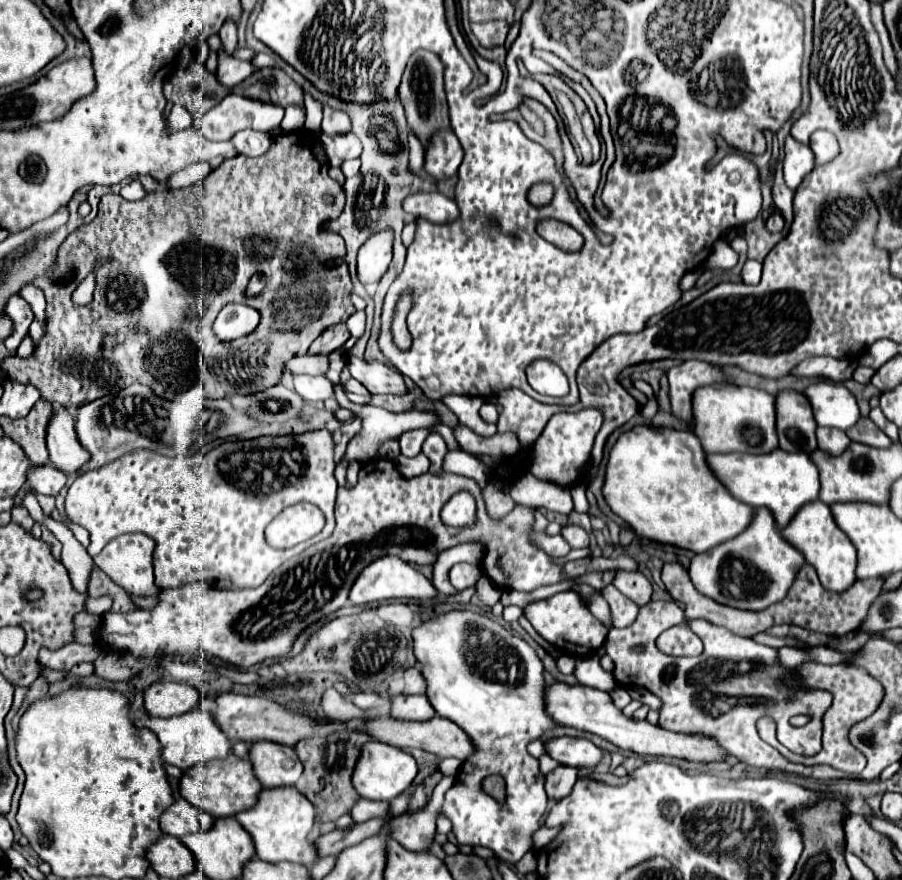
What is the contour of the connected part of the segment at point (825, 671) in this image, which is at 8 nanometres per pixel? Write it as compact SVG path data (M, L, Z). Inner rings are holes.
M803 662L801 666L797 666L795 672L795 680L791 684L797 684L797 688L803 690L825 690L829 694L833 694L833 704L831 708L825 712L822 734L822 749L817 756L797 756L791 754L791 750L783 748L783 744L779 744L777 736L775 736L775 722L769 716L763 716L757 720L757 732L759 736L771 744L773 748L777 748L789 762L797 762L797 764L829 764L837 770L849 772L849 774L859 774L865 768L865 756L853 746L849 744L849 730L853 724L869 718L881 704L883 700L883 686L861 666L845 666L845 664L837 664L837 666L825 666L819 662Z

